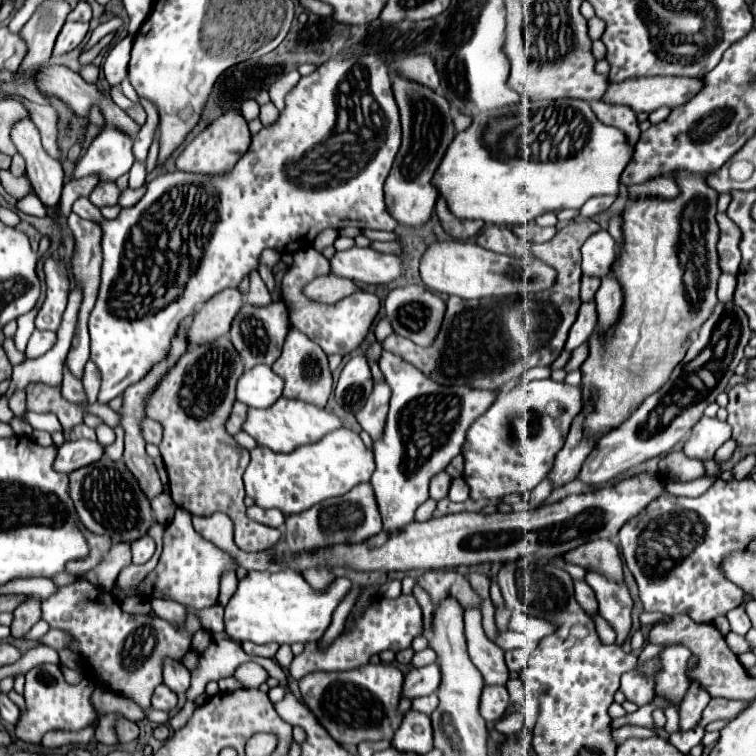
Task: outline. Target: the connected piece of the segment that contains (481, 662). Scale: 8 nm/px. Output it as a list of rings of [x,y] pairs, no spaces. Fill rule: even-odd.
[[[468,609],[464,613],[468,653],[476,669],[482,673],[486,685],[506,685],[508,667],[504,663],[504,651],[492,643],[482,629],[482,615],[478,609]]]

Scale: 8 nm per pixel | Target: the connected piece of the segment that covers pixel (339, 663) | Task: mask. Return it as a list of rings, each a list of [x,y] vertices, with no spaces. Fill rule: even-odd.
[[[400,595],[398,599],[376,599],[370,603],[370,607],[366,607],[366,611],[362,611],[362,617],[358,617],[356,627],[348,635],[340,635],[326,651],[318,651],[316,643],[308,643],[304,653],[294,657],[288,671],[296,681],[302,679],[302,675],[314,671],[350,671],[366,665],[372,655],[382,653],[384,649],[408,649],[412,639],[418,635],[422,635],[422,609],[414,595]]]

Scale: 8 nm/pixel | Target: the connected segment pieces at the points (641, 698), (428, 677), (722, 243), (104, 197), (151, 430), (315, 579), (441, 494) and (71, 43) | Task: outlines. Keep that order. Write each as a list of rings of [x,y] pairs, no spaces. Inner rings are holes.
[[[650,659],[644,667],[622,675],[620,691],[628,701],[636,705],[646,705],[654,699],[654,673],[658,671],[658,659]]]
[[[438,661],[420,669],[410,669],[406,679],[404,679],[404,689],[402,693],[410,699],[420,697],[420,695],[430,695],[436,693],[442,681],[442,671],[438,667]]]
[[[718,213],[716,215],[718,225],[720,225],[720,239],[718,239],[718,265],[722,267],[722,273],[730,273],[736,275],[738,273],[738,265],[740,265],[740,249],[738,249],[738,241],[742,237],[738,225],[726,215],[726,213]]]
[[[98,183],[94,187],[94,191],[90,193],[90,201],[96,205],[96,207],[104,207],[104,205],[116,205],[118,201],[118,187],[116,183]]]
[[[144,419],[144,421],[142,421],[142,433],[144,433],[146,443],[154,443],[154,445],[158,445],[158,443],[162,441],[162,425],[160,425],[158,421]]]
[[[308,567],[308,569],[302,571],[302,575],[316,589],[326,589],[326,585],[330,581],[334,581],[334,575],[328,569],[324,569],[324,567]]]
[[[446,471],[438,473],[432,481],[430,481],[430,497],[432,499],[444,499],[448,495],[448,487],[450,487],[450,475]]]
[[[66,21],[58,39],[56,39],[56,47],[54,53],[68,53],[72,49],[76,49],[84,35],[88,33],[88,23],[80,23],[80,21]]]

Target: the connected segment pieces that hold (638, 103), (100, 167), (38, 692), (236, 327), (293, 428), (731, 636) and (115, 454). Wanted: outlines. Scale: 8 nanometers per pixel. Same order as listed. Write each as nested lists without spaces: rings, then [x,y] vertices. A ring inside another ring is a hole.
[[[646,77],[646,79],[630,79],[624,83],[610,83],[604,93],[604,101],[616,105],[628,105],[636,113],[646,111],[652,113],[658,107],[680,107],[688,103],[694,93],[702,89],[702,79],[686,79],[686,77]]]
[[[106,127],[76,161],[72,179],[96,175],[100,181],[116,181],[132,167],[132,139],[114,127]]]
[[[38,665],[26,673],[26,711],[16,725],[16,737],[24,743],[40,743],[48,731],[80,731],[98,723],[98,711],[92,705],[94,685],[82,679],[78,685],[66,683],[58,665]]]
[[[274,301],[268,307],[252,307],[252,305],[244,303],[232,321],[230,339],[236,347],[236,351],[240,353],[246,369],[250,369],[252,365],[258,365],[258,363],[272,365],[278,359],[278,355],[282,353],[282,345],[284,345],[288,327],[290,327],[288,311],[282,305],[282,301]]]
[[[280,397],[278,403],[268,409],[248,409],[248,419],[242,429],[252,435],[262,447],[268,447],[276,453],[292,453],[300,445],[320,441],[326,433],[336,431],[338,427],[344,427],[344,423],[334,413],[328,413],[326,409],[320,409],[312,403],[304,403],[300,399]]]
[[[731,631],[725,636],[725,640],[730,649],[736,653],[736,655],[750,652],[750,645],[748,645],[748,642],[744,636],[738,635]]]
[[[114,427],[114,433],[116,433],[116,441],[110,447],[104,447],[104,457],[112,461],[120,461],[124,453],[124,431],[122,427]]]

